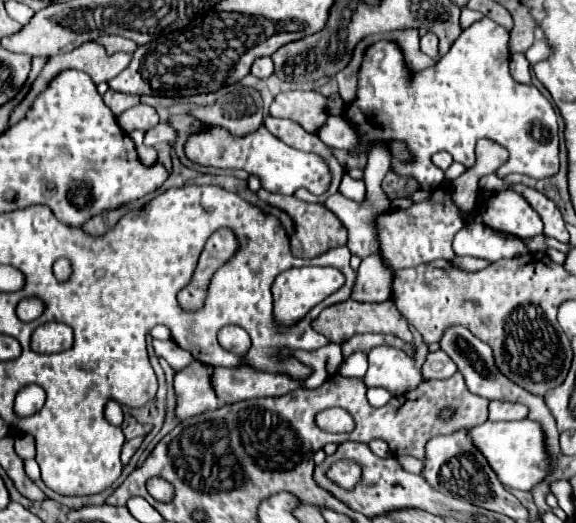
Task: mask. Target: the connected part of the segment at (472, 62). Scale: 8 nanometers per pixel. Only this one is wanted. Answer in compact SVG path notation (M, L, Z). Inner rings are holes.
M483 17L481 21L467 27L461 37L453 43L449 51L442 56L433 67L421 71L409 71L403 51L395 41L377 41L365 49L361 69L357 73L357 97L353 103L345 107L345 121L357 131L359 143L355 151L331 149L335 159L349 169L365 169L369 151L373 147L383 147L391 151L395 141L407 147L409 159L401 161L391 155L391 171L399 177L415 179L419 189L431 191L441 181L441 171L431 163L431 155L437 151L450 153L453 160L463 163L465 167L475 165L475 143L481 137L493 139L509 151L509 159L505 165L497 169L497 177L505 177L509 173L529 175L533 179L545 179L557 173L559 169L559 127L557 113L551 103L537 91L533 85L517 83L509 75L509 31L491 19Z

